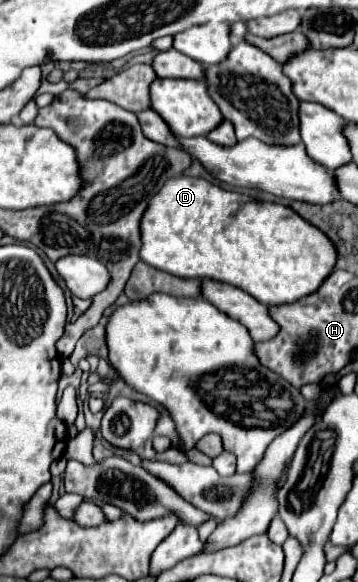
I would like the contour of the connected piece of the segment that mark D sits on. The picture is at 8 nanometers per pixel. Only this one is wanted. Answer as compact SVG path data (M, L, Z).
M185 175L173 177L155 197L151 197L151 205L147 205L147 213L143 213L141 231L143 245L139 257L143 263L179 277L207 277L231 283L263 305L293 303L311 295L335 269L337 259L335 245L325 237L325 233L307 223L293 209L277 203L261 203L249 195L227 191L205 179Z

